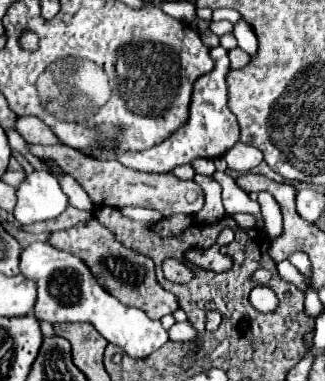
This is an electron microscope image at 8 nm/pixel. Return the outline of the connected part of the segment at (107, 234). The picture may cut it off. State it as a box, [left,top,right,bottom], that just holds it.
[49,217,179,319]

